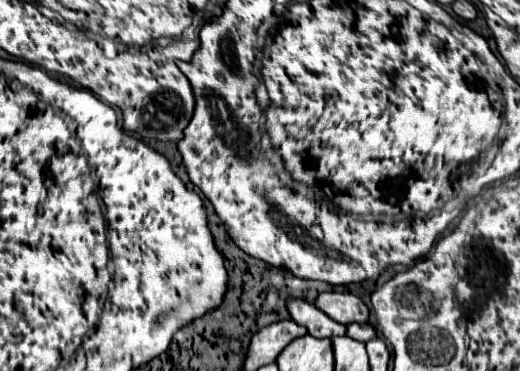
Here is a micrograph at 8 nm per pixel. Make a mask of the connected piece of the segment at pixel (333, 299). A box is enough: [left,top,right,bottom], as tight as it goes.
[316,293,370,325]

